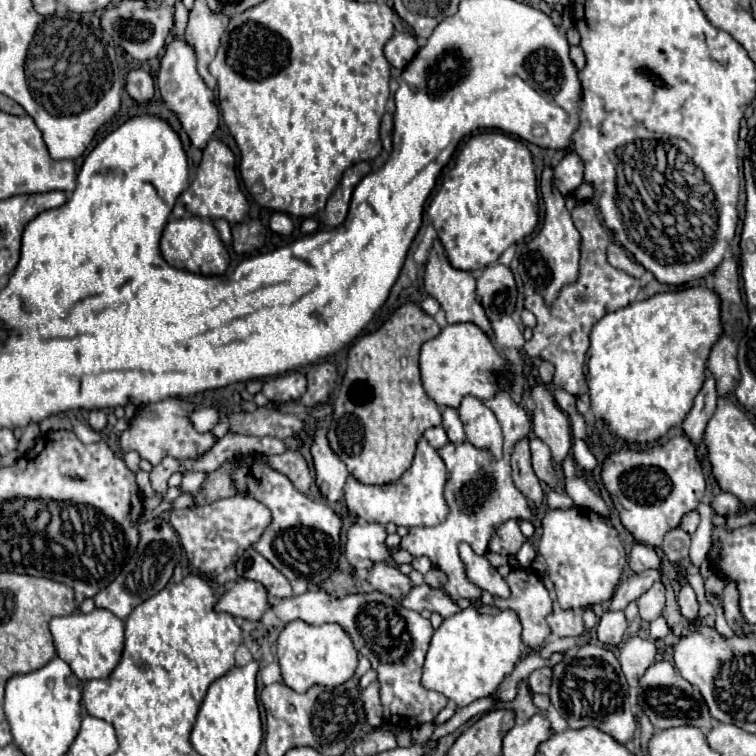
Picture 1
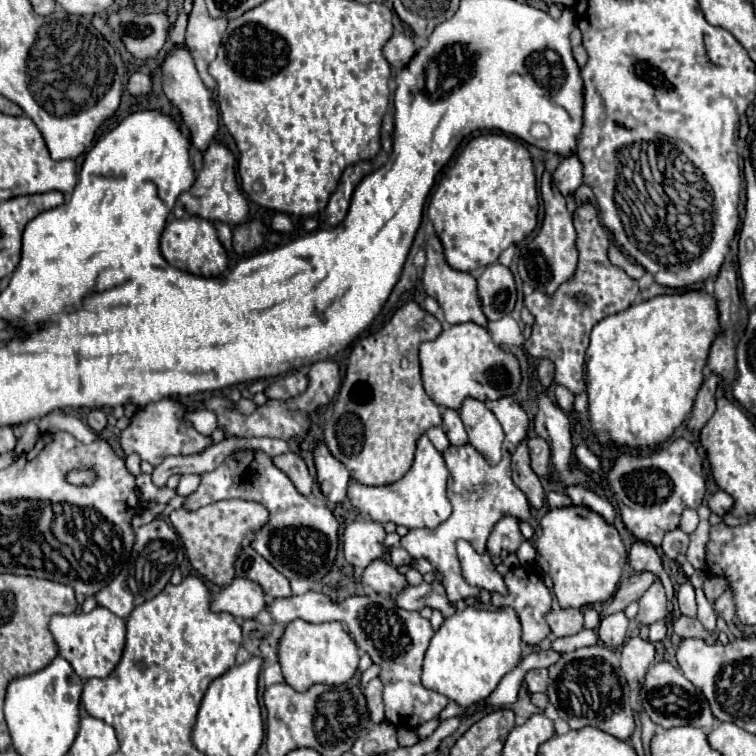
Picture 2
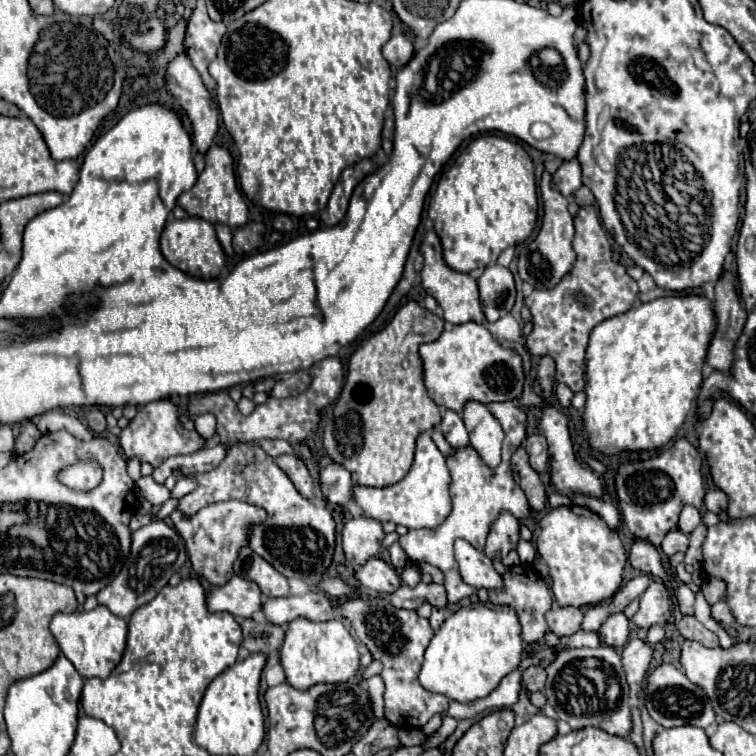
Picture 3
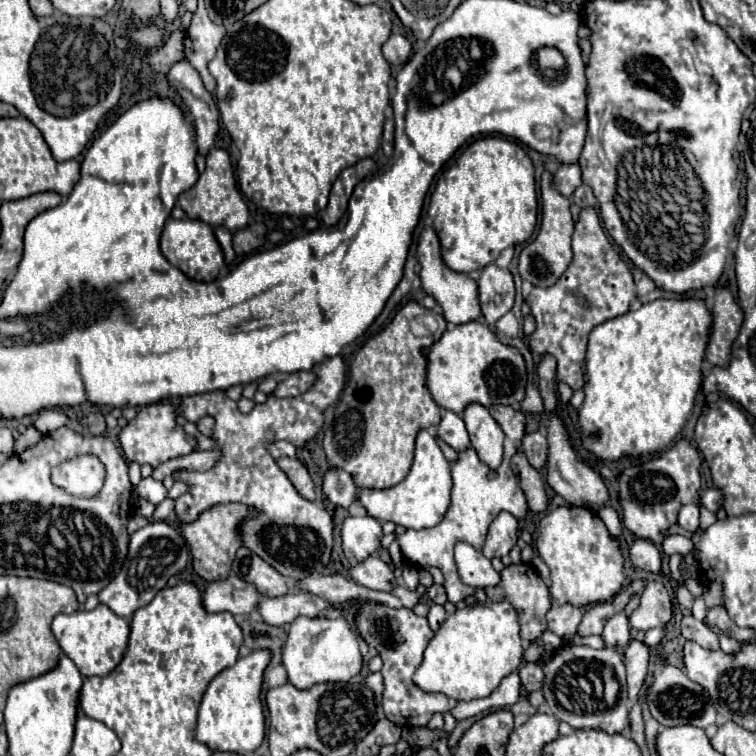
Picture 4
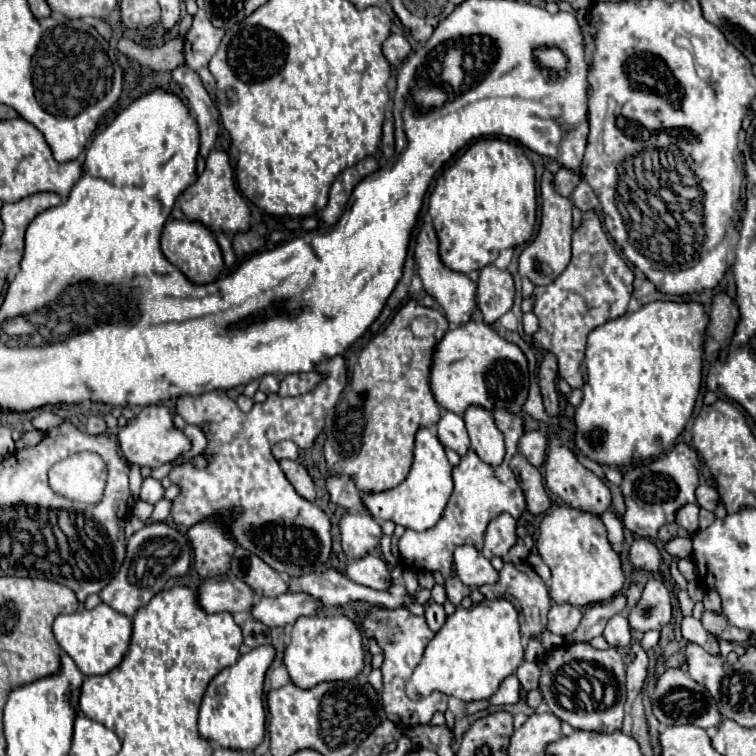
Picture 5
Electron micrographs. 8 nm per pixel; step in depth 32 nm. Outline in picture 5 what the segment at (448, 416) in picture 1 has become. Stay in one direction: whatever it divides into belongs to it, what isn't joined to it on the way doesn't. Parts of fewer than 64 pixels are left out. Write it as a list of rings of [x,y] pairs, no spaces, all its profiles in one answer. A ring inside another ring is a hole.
[[[446,412],[440,422],[436,424],[436,432],[438,432],[438,438],[440,442],[454,450],[458,456],[464,456],[470,448],[470,440],[468,440],[468,432],[466,432],[466,426],[464,426],[464,420],[462,416],[458,414],[452,414],[452,412]]]

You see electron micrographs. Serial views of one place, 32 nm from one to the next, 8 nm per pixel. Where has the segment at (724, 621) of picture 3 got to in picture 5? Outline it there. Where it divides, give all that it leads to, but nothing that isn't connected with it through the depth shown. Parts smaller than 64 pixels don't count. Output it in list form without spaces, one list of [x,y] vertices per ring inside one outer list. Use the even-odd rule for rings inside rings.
[[[704,610],[702,612],[702,618],[700,618],[700,622],[702,622],[702,626],[708,630],[708,634],[710,636],[714,636],[716,640],[728,640],[728,622],[724,620],[724,616],[720,614],[720,616],[716,616],[716,614],[712,614],[712,612],[708,612],[708,610]]]

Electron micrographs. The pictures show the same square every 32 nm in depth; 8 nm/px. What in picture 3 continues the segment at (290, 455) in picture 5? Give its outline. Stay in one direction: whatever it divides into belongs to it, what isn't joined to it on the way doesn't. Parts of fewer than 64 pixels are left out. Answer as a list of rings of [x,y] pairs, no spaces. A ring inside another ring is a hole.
[[[262,440],[260,444],[272,458],[278,458],[282,454],[294,454],[292,446],[286,440]]]

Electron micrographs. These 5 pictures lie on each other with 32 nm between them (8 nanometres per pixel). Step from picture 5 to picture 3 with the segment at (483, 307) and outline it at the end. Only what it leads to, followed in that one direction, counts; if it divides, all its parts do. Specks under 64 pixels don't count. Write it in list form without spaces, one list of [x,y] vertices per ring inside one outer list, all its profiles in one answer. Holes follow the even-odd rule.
[[[500,264],[486,266],[484,274],[478,278],[482,312],[488,322],[496,322],[504,314],[508,314],[514,306],[516,288],[512,272]]]

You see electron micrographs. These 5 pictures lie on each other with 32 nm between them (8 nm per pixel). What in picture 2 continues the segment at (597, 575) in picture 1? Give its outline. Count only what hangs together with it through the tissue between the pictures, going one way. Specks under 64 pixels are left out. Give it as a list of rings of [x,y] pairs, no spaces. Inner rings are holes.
[[[568,506],[568,508],[550,510],[540,520],[540,526],[542,526],[542,534],[536,542],[536,550],[550,566],[548,574],[554,582],[552,590],[554,590],[558,604],[562,608],[582,608],[582,606],[610,600],[614,596],[614,592],[618,590],[620,576],[622,576],[624,564],[626,564],[626,550],[624,550],[624,544],[620,540],[618,530],[614,526],[608,526],[600,514],[592,512],[586,506]]]

